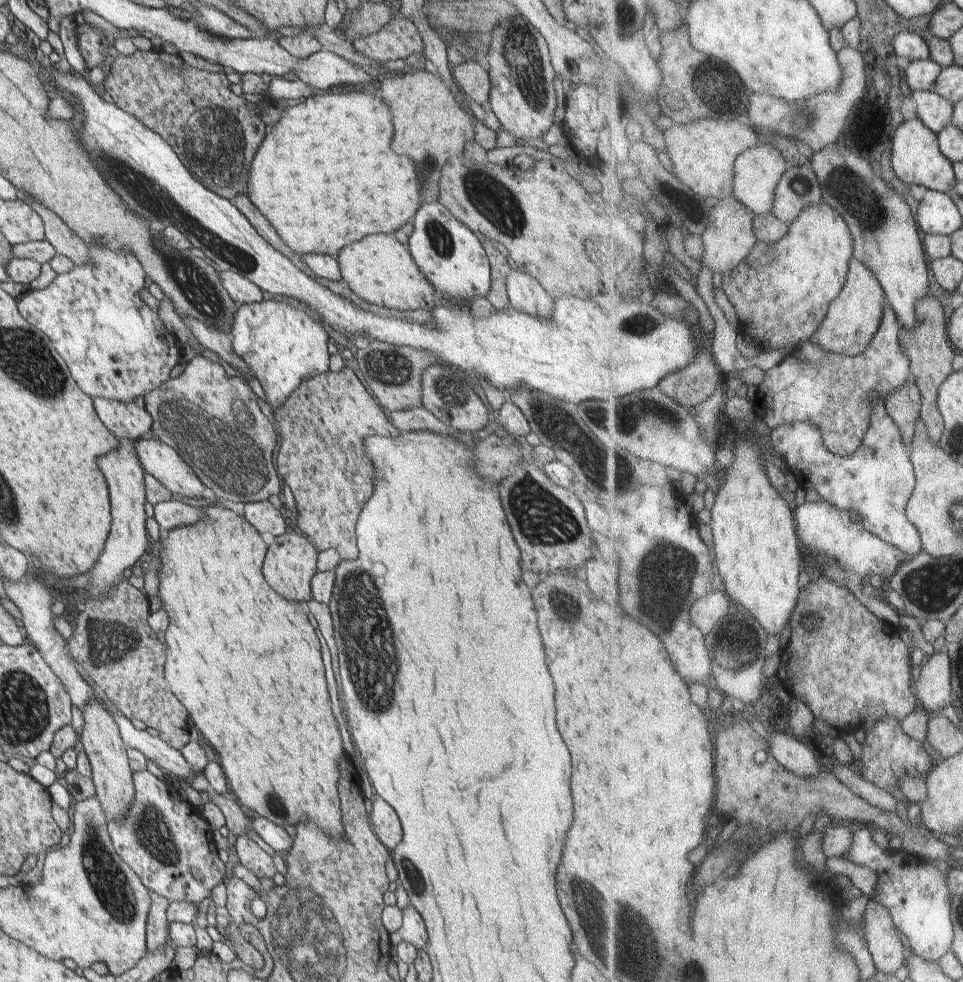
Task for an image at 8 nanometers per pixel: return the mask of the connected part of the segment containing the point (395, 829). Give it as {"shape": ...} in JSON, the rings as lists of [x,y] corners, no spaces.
{"shape":[[[375,796],[373,800],[370,822],[375,835],[387,849],[392,851],[400,844],[400,840],[402,840],[400,820],[394,809],[384,800],[380,800],[378,796]]]}

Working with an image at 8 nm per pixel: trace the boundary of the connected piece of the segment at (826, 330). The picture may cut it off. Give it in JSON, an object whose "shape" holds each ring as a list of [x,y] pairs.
{"shape":[[[858,257],[852,259],[851,274],[847,286],[839,298],[832,303],[824,326],[819,328],[816,336],[808,342],[821,346],[829,353],[855,357],[863,355],[868,350],[875,336],[879,334],[884,317],[888,296],[879,276]]]}

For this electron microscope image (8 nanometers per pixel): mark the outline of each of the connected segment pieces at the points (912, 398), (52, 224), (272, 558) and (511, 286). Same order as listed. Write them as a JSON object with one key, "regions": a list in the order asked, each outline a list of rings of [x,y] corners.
{"regions":[[[[916,379],[898,391],[886,396],[890,414],[901,426],[907,443],[912,446],[918,432],[918,423],[923,416],[924,397]]],[[[18,191],[18,198],[26,201],[42,217],[45,238],[55,248],[56,254],[66,256],[75,265],[85,265],[91,260],[89,246],[54,211],[21,191]]],[[[291,528],[289,532],[268,539],[268,548],[263,560],[263,575],[266,582],[285,599],[309,601],[311,580],[317,573],[317,552],[313,541],[306,535]]],[[[511,269],[506,276],[506,294],[510,308],[518,312],[538,319],[550,320],[553,317],[555,298],[526,272]]]]}

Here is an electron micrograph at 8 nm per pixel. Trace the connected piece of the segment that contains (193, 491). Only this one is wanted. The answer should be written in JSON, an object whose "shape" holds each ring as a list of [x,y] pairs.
{"shape":[[[154,435],[140,437],[134,443],[145,472],[154,476],[172,494],[202,497],[203,482],[175,448],[156,440]]]}

